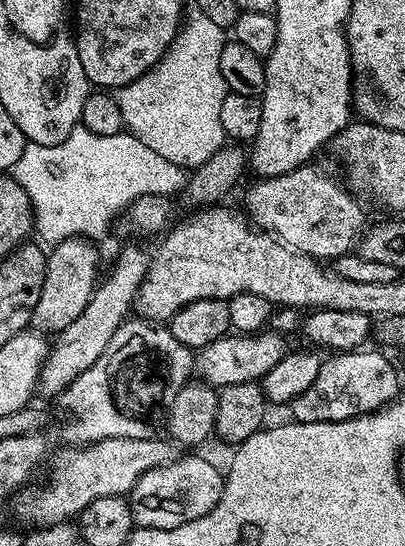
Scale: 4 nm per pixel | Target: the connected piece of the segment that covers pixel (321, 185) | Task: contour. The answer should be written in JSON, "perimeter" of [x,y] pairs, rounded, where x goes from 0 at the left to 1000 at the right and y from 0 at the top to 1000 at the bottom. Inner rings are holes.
{"perimeter":[[[760,299],[704,321],[652,324],[622,333],[600,361],[610,374],[607,388],[622,399],[630,396],[642,405],[637,410],[701,449],[780,474],[835,474],[874,458],[867,454],[896,419],[896,383],[847,348],[847,332],[842,335],[832,326],[815,324],[778,299]]]}

